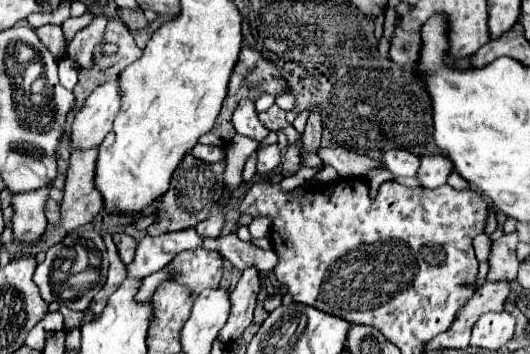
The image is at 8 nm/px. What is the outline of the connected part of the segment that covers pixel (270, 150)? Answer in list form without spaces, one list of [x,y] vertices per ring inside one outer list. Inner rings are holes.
[[[277,145],[259,147],[259,151],[257,151],[257,173],[259,175],[273,173],[279,167],[279,163],[281,163],[281,155],[279,155]]]

